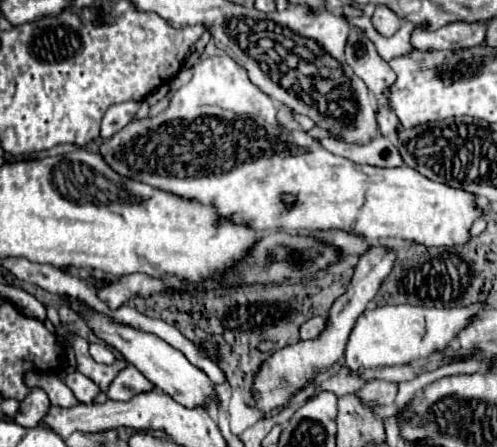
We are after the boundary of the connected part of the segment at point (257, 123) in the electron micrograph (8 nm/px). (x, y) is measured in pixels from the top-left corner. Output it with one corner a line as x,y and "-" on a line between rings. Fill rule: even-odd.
229,55
209,57
201,59
193,69
191,81
173,95
165,111
155,117
131,121
99,147
99,155
115,173
127,179
147,183
187,201
213,205
219,223
233,221
259,233
265,233
265,229
297,233
341,229
367,239
411,239
427,247
449,247
469,241
469,227
481,217
481,211
475,207
475,195
435,183
407,165
385,169
357,165
345,157
337,157
307,131
287,133
279,127
275,113
273,99
251,83
247,71
239,63
-
283,195
293,195
297,199
289,205
283,203

